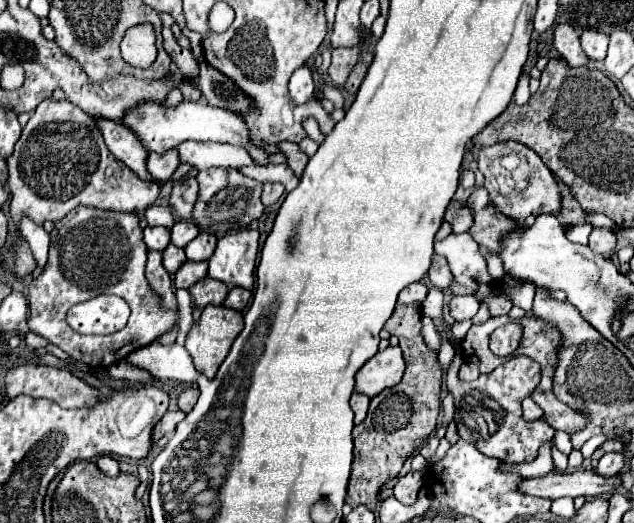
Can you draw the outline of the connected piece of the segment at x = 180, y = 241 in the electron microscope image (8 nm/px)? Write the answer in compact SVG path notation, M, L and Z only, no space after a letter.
M178 221L170 231L172 231L172 245L176 247L186 247L200 233L194 221Z

